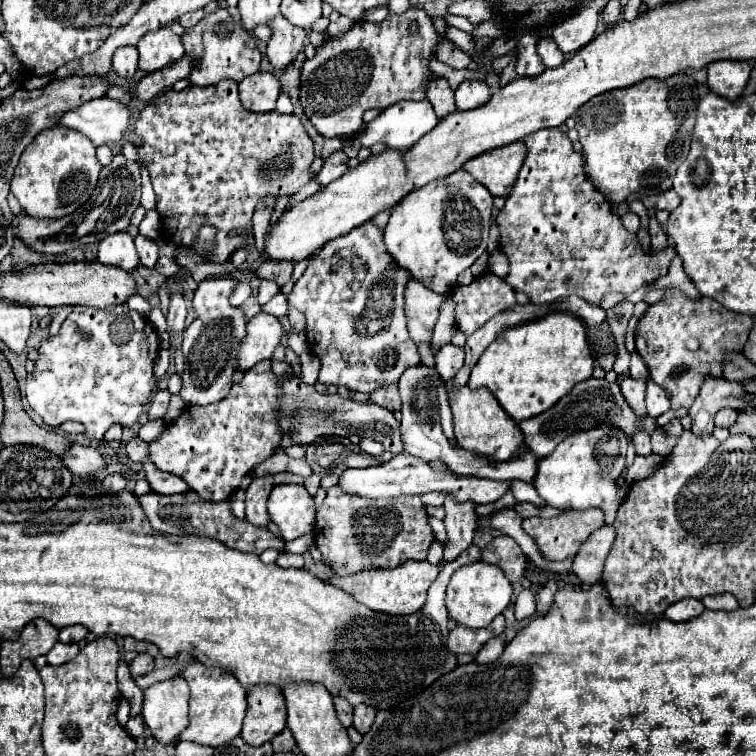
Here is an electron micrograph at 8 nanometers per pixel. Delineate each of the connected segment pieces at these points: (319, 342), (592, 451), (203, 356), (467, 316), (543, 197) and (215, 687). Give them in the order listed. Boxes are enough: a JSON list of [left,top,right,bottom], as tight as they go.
[[288,222,420,392],[534,424,628,526],[180,276,246,404],[448,274,516,336],[498,128,676,304],[180,662,246,746]]

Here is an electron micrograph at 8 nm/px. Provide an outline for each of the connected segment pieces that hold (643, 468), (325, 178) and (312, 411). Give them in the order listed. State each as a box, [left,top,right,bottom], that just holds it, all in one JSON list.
[[624,454,664,484],[316,150,348,186],[280,376,402,454]]

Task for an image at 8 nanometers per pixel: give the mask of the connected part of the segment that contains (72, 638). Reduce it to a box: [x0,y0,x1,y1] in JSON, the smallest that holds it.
[60,626,88,642]

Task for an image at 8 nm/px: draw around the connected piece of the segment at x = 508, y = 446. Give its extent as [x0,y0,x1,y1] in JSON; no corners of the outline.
[450,386,524,460]

